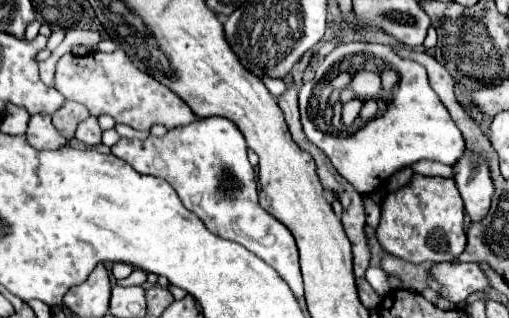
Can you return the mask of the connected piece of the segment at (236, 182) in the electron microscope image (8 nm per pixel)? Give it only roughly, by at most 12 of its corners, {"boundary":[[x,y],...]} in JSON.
{"boundary":[[202,118],[112,154],[164,178],[220,238],[302,294],[290,230],[260,208],[244,136]]}

